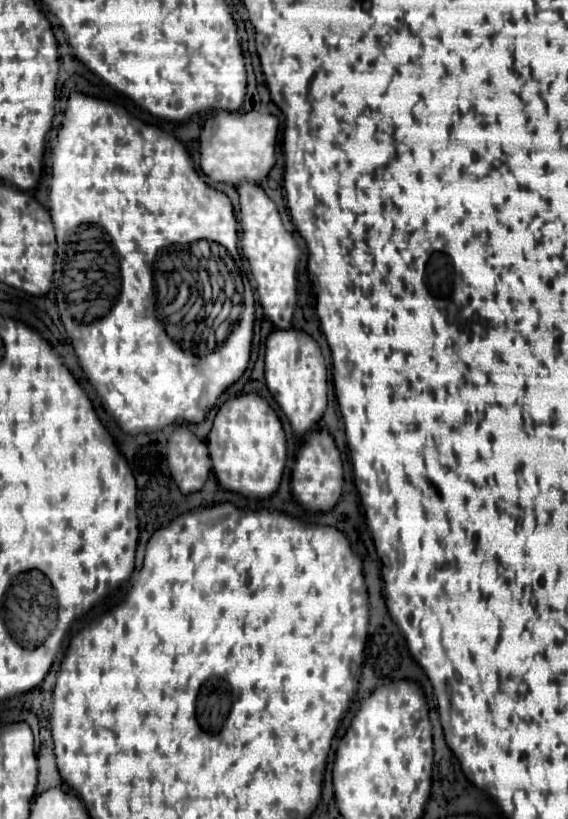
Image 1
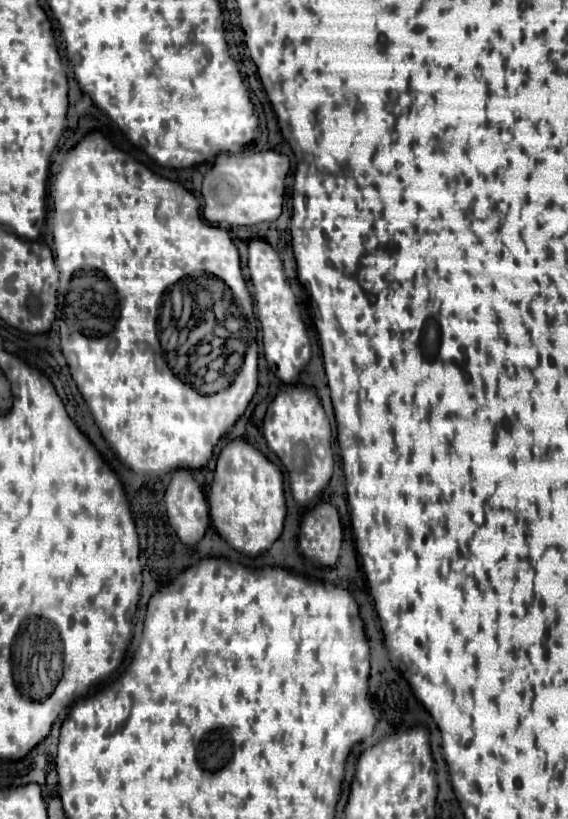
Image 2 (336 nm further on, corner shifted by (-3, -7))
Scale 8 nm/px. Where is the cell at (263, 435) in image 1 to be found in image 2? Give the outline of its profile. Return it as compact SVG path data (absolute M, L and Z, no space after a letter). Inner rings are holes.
M232 440L222 448L216 460L214 480L208 490L208 502L212 524L218 534L232 548L248 556L256 556L268 550L282 532L282 522L286 516L284 474L248 440Z

